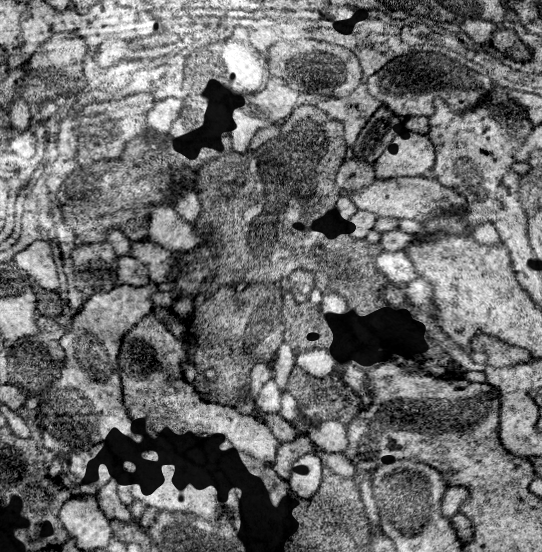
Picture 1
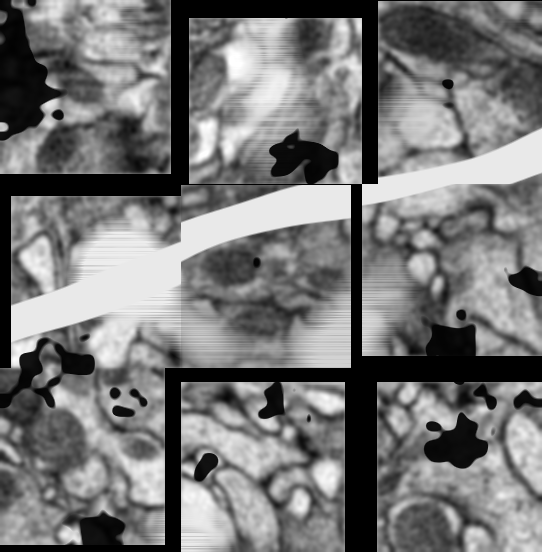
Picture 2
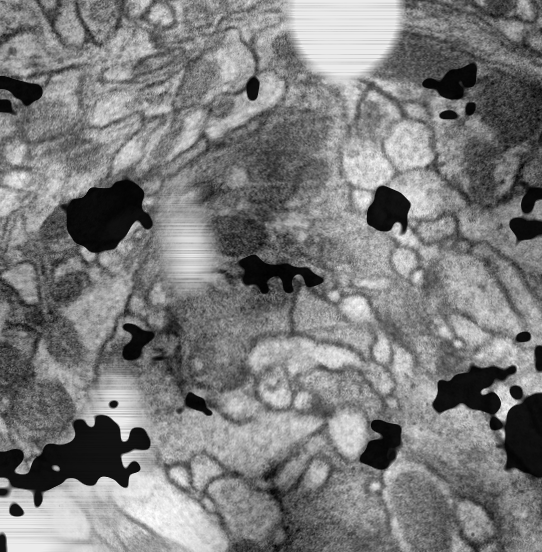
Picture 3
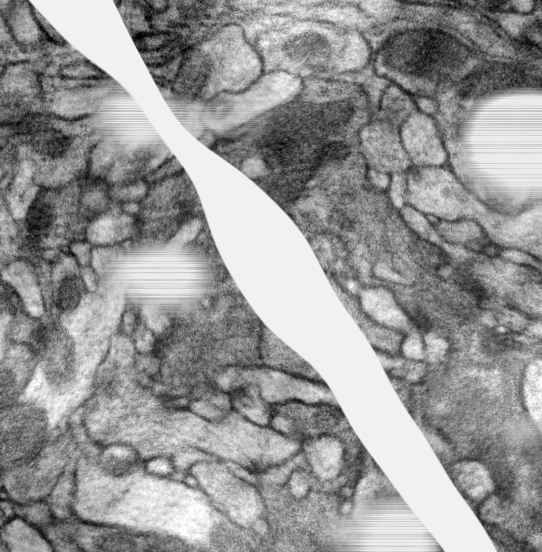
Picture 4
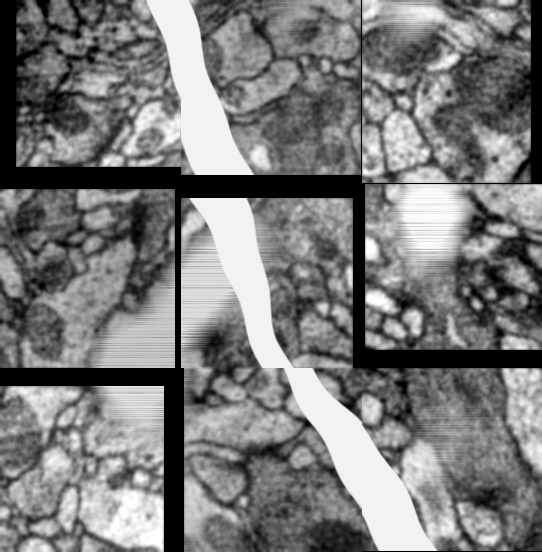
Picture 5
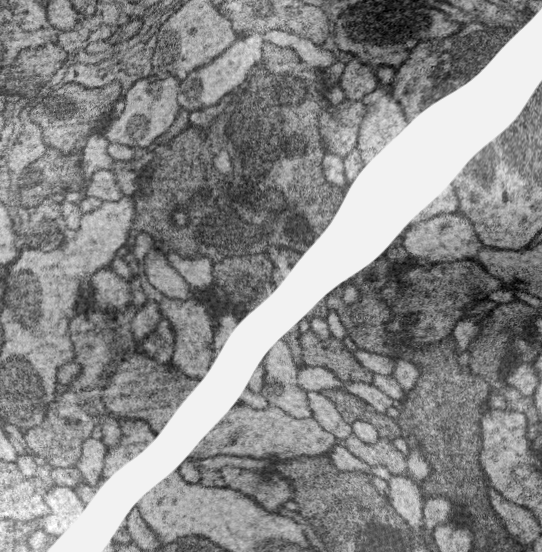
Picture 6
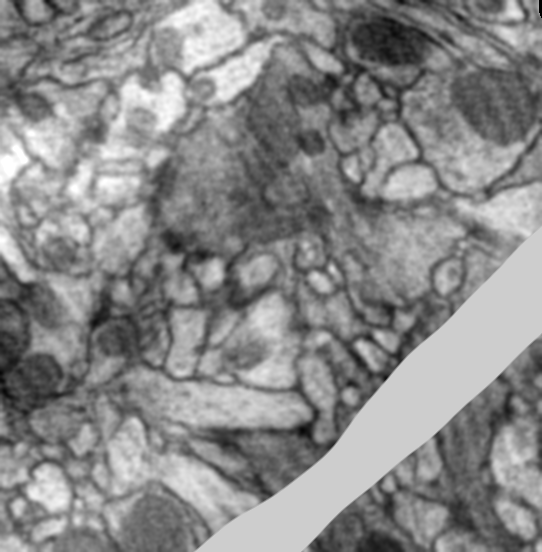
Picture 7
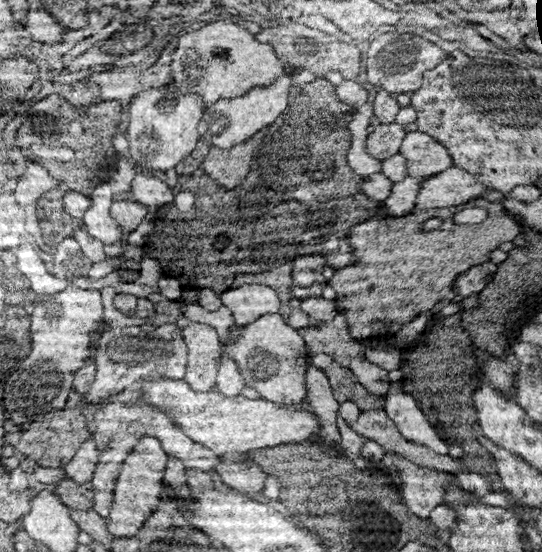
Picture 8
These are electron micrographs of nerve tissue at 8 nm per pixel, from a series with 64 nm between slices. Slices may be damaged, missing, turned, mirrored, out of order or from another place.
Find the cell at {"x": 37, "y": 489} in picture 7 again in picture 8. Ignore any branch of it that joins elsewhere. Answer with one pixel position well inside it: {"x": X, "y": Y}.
{"x": 49, "y": 524}

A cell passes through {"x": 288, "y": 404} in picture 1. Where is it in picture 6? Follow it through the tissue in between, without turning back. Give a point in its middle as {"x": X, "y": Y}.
{"x": 327, "y": 415}

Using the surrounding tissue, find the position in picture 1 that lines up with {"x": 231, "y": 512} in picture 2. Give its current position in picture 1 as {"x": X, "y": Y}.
{"x": 234, "y": 495}

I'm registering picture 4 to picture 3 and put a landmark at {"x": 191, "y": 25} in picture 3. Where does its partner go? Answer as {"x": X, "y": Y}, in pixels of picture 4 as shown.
{"x": 187, "y": 12}

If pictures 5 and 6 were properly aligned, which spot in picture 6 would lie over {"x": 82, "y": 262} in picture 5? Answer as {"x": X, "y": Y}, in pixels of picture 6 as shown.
{"x": 78, "y": 223}

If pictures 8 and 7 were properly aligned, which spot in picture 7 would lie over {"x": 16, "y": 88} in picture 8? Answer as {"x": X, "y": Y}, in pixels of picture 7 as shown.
{"x": 8, "y": 70}

